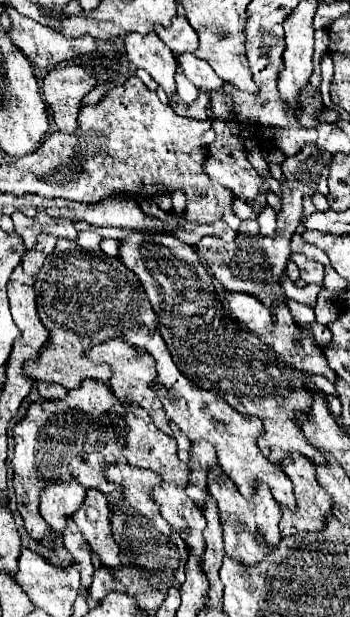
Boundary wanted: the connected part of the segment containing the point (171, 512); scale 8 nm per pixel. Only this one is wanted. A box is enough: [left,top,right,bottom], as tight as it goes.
[124,404,206,562]

